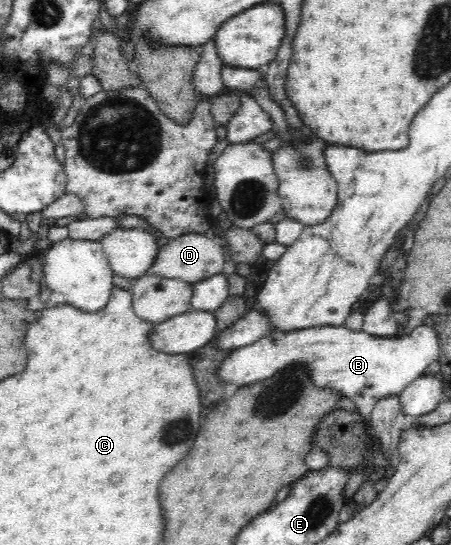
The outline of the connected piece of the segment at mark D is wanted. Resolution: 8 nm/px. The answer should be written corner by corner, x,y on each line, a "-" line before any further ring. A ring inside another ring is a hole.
192,232
168,240
168,243
158,251
158,257
151,264
147,273
166,278
178,278
183,282
196,284
213,275
222,273
225,262
222,243
216,239
216,236
214,237
211,233

